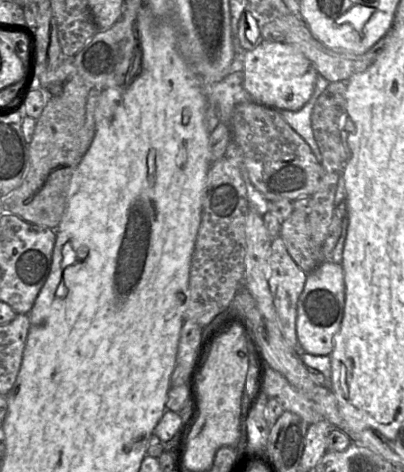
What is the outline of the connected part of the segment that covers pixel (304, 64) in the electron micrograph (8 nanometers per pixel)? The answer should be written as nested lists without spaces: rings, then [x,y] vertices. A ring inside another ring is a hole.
[[[263,40],[253,50],[247,50],[243,60],[244,88],[256,102],[277,110],[300,110],[314,92],[317,76],[314,64],[297,48],[286,43]]]

